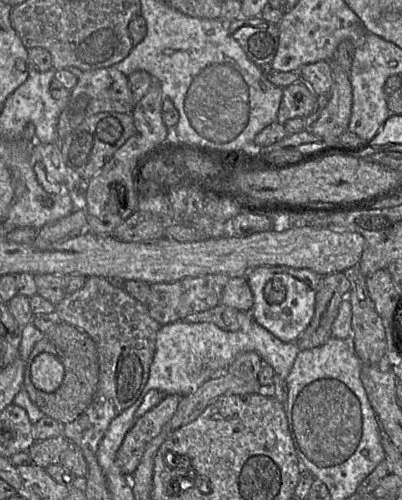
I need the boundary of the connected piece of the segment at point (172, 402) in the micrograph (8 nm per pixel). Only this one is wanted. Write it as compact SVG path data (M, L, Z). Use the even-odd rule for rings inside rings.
M169 394L149 410L126 433L116 454L116 462L121 471L130 477L140 464L147 444L155 438L164 425L174 415L180 400L184 396Z

